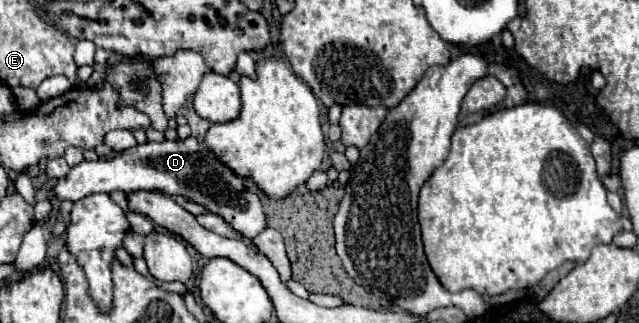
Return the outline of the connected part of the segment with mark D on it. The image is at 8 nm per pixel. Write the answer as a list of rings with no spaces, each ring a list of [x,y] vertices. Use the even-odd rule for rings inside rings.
[[[186,138],[180,142],[148,142],[138,144],[126,152],[114,154],[114,158],[100,158],[98,162],[82,162],[70,168],[68,176],[58,180],[52,186],[54,196],[62,200],[80,200],[84,196],[96,192],[136,192],[136,190],[156,190],[164,194],[182,194],[190,200],[206,206],[210,212],[222,216],[236,232],[240,232],[246,240],[252,240],[260,234],[264,224],[264,210],[256,194],[248,192],[242,178],[238,178],[232,170],[228,170],[216,156],[196,138]]]

